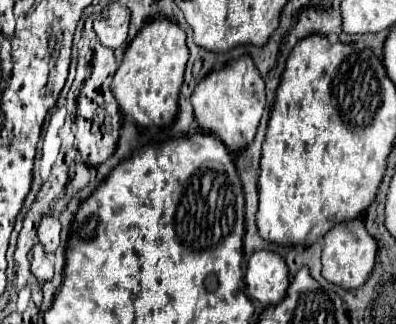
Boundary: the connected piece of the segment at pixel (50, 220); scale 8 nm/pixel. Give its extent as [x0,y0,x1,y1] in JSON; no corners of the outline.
[39,215,61,255]

